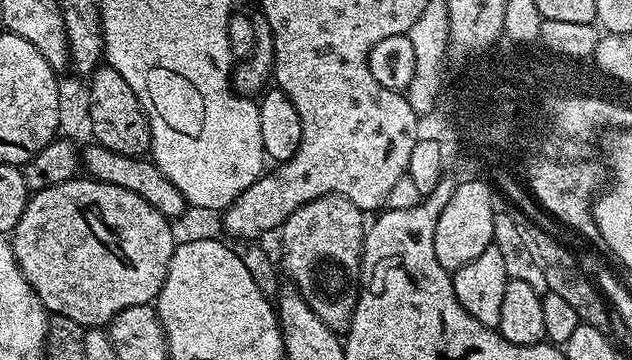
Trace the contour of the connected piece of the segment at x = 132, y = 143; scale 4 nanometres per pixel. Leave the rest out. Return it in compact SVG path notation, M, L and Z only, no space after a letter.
M102 64L88 75L89 82L89 130L93 133L92 141L103 148L111 148L111 152L119 152L119 156L139 158L149 154L149 122L145 119L145 109L139 104L135 92L131 92L131 84L115 72L107 64Z

